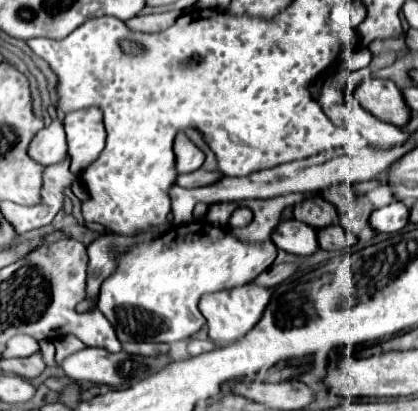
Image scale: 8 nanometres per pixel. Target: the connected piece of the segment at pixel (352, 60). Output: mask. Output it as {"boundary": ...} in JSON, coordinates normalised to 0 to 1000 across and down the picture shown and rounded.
{"boundary":[[[864,114],[859,124],[825,124],[821,129],[821,163],[830,163],[830,168],[878,163],[883,148],[888,148],[888,129],[878,114]]]}

